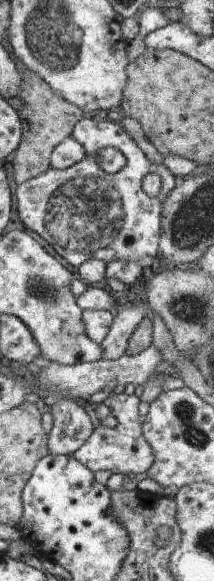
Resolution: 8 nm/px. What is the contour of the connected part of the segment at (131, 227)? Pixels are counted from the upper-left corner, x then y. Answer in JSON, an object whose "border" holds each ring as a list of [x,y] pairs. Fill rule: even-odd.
{"border":[[[94,115],[79,120],[72,131],[86,152],[78,164],[69,169],[50,169],[17,188],[17,208],[19,218],[31,232],[36,232],[55,249],[55,252],[67,260],[67,264],[81,266],[87,260],[100,259],[106,264],[113,260],[137,260],[141,267],[151,270],[159,259],[160,226],[163,216],[163,200],[167,200],[169,192],[177,185],[175,176],[162,164],[151,162],[133,138],[122,128],[121,123],[104,121]],[[104,147],[112,147],[125,154],[127,164],[123,170],[115,174],[105,173],[97,164],[98,154]],[[146,174],[159,174],[162,186],[157,197],[145,194],[142,184]]]}

